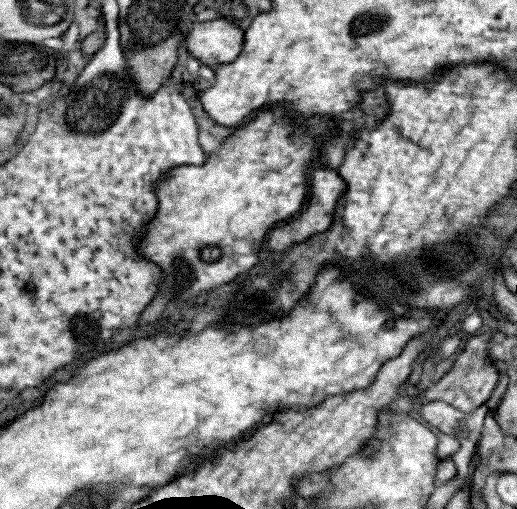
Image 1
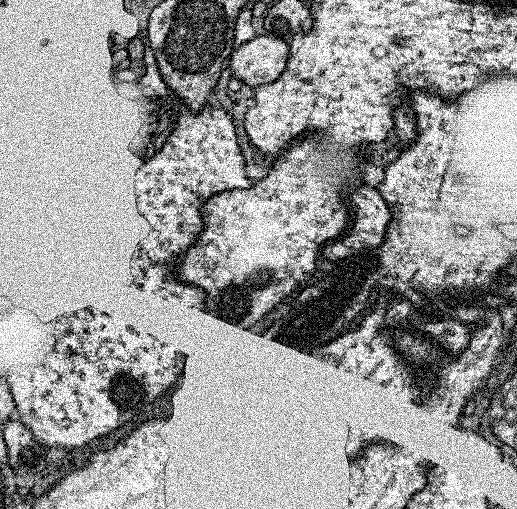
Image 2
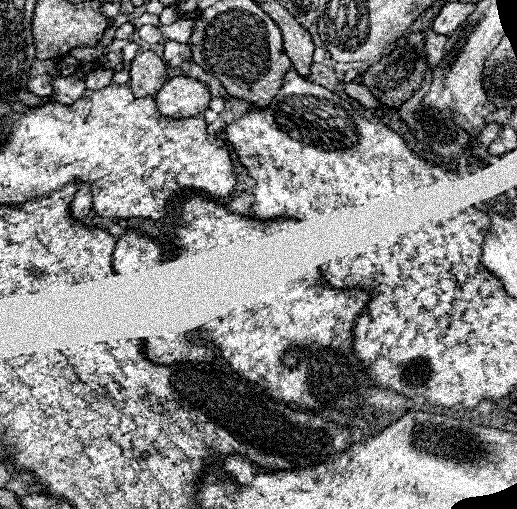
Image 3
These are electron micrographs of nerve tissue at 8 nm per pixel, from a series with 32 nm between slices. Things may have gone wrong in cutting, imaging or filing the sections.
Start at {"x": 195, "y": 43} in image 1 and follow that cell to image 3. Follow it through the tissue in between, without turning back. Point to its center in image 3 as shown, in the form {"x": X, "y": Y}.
{"x": 184, "y": 98}

